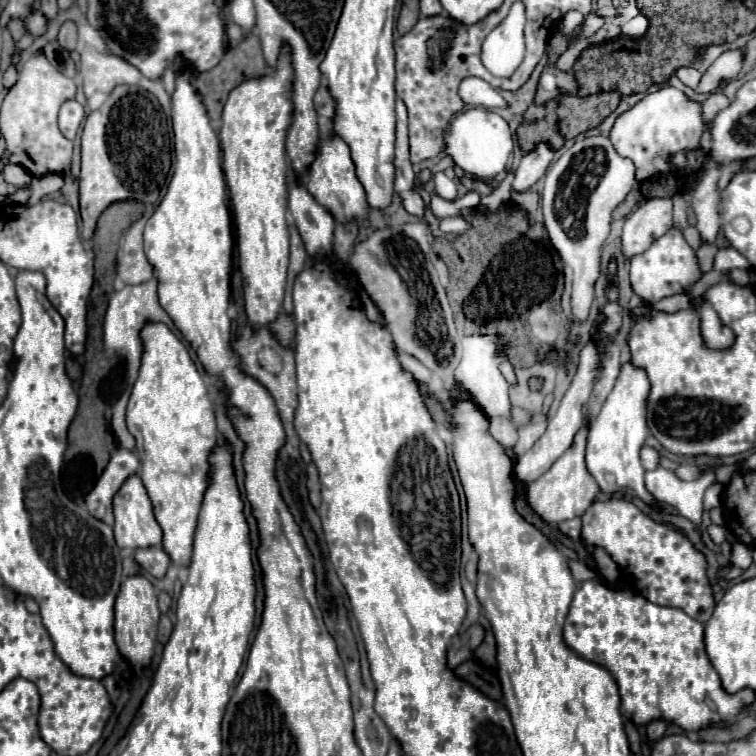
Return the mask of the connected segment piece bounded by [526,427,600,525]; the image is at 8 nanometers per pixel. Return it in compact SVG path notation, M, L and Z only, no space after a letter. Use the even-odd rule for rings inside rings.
M582 427L576 437L572 447L536 481L526 485L526 503L532 507L532 511L546 523L556 525L566 519L580 517L590 505L596 493L600 491L596 481L590 477L586 463L584 463L584 447L586 447L586 427Z

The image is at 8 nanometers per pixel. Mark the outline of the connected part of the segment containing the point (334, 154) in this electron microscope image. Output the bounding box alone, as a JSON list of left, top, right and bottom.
[306,133,366,223]

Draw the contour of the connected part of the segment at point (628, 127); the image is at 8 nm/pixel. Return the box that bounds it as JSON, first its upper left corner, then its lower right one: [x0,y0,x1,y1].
[610,85,700,181]

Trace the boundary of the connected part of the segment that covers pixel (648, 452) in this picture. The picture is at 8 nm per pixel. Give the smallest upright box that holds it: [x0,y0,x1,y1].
[640,447,658,469]

